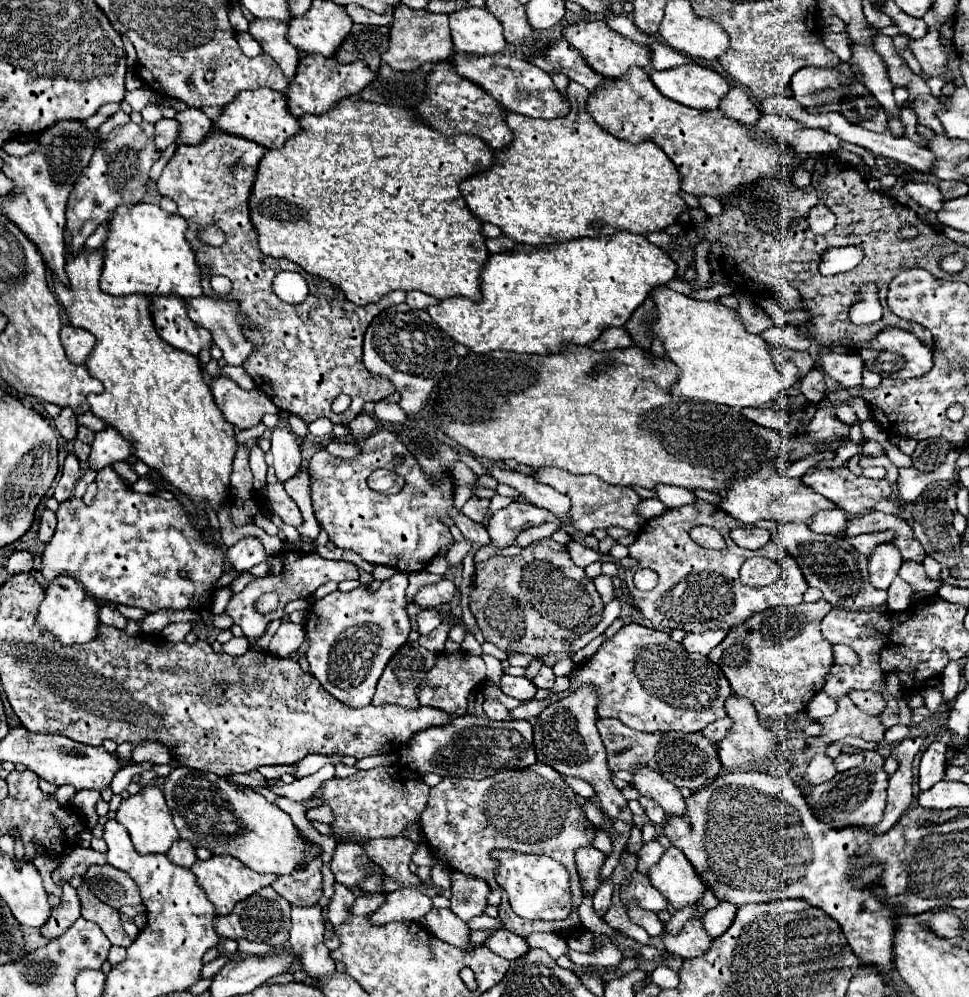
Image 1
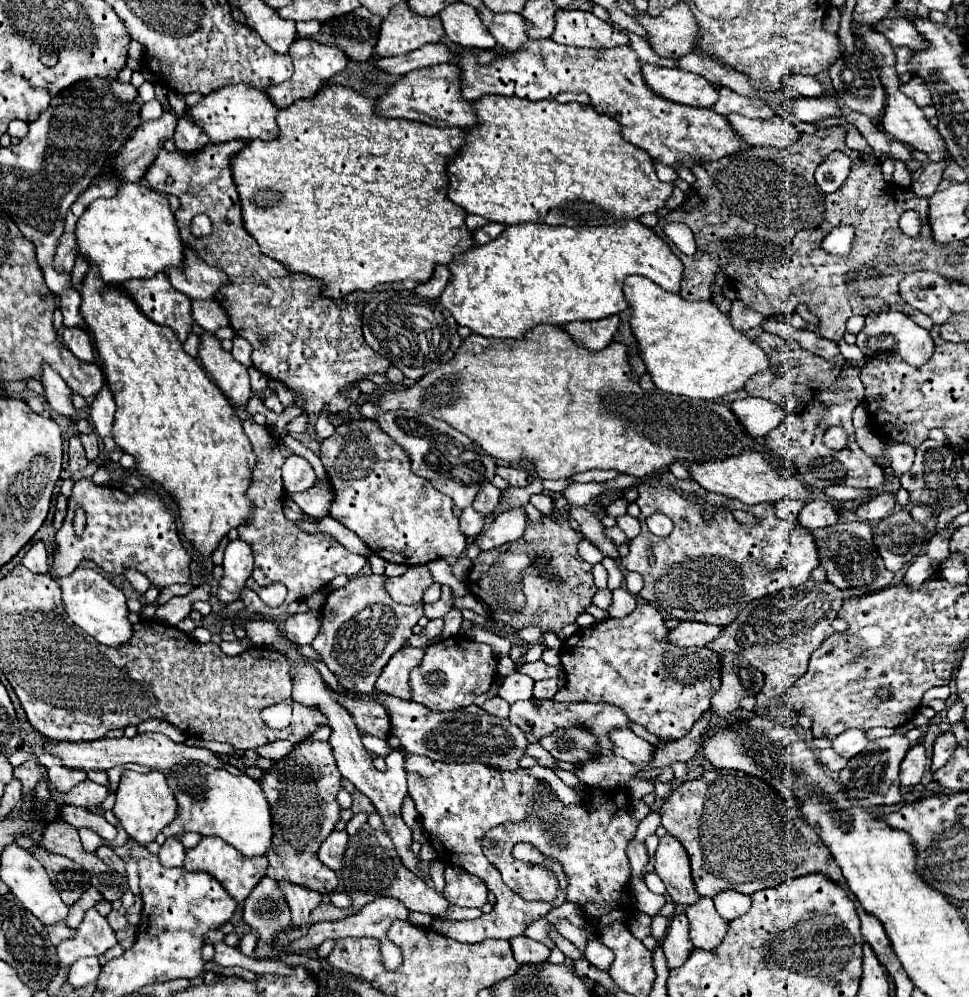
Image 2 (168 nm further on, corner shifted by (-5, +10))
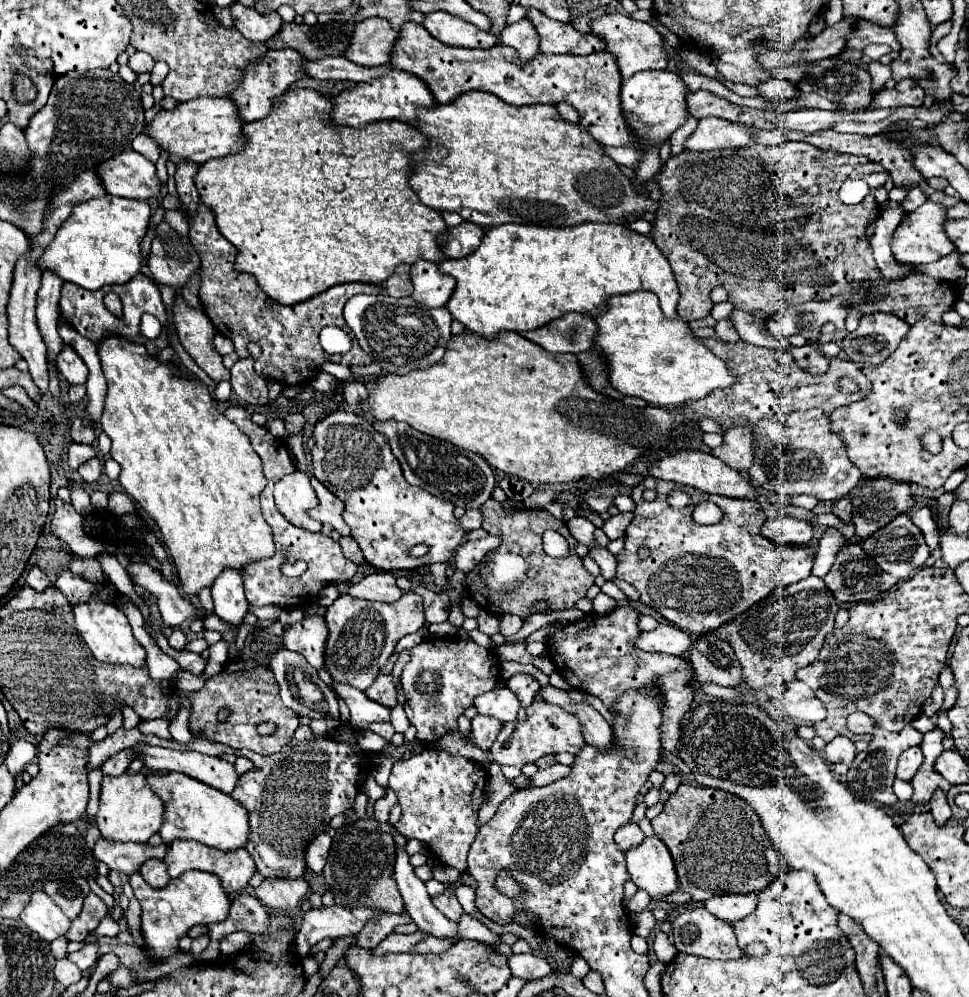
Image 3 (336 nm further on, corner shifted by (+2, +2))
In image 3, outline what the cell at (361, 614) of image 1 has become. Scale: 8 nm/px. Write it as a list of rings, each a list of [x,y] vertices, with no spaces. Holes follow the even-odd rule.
[[[342,594],[326,610],[328,640],[324,650],[324,668],[334,682],[350,684],[356,690],[366,690],[374,678],[380,674],[380,668],[386,664],[390,654],[396,648],[396,642],[412,632],[418,632],[424,626],[422,598],[418,594],[404,594],[392,604],[368,602]]]

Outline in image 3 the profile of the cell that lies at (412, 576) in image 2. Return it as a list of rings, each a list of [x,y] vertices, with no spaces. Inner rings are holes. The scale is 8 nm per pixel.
[[[376,572],[352,584],[348,594],[354,598],[364,598],[364,600],[396,602],[404,592],[396,586],[396,578],[390,572]]]

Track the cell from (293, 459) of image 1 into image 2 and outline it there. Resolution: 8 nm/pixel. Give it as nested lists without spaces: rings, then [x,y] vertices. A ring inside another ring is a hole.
[[[289,456],[283,464],[283,486],[285,486],[285,494],[297,494],[297,492],[305,492],[307,488],[311,488],[315,484],[315,472],[311,468],[311,464],[305,458],[299,456]]]

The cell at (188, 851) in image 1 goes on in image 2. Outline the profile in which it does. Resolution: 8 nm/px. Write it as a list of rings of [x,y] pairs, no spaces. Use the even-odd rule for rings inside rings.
[[[173,836],[165,840],[163,848],[159,850],[159,862],[165,866],[165,868],[173,868],[173,866],[183,866],[183,860],[185,860],[185,848],[181,842],[177,842]]]

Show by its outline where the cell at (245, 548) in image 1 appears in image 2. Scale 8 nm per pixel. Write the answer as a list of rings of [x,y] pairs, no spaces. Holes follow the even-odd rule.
[[[231,540],[225,548],[223,560],[223,578],[219,580],[217,598],[223,604],[231,604],[241,598],[247,578],[253,572],[253,552],[251,546],[243,540]]]

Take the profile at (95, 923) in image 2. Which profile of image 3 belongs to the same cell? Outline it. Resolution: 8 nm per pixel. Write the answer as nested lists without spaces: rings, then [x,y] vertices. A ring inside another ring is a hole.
[[[92,932],[92,934],[88,934],[84,946],[82,946],[78,952],[68,954],[68,960],[74,962],[74,964],[78,964],[80,970],[86,970],[86,968],[90,968],[90,966],[94,966],[94,964],[98,962],[98,956],[100,956],[98,950],[100,950],[98,938],[96,938],[96,934]]]

